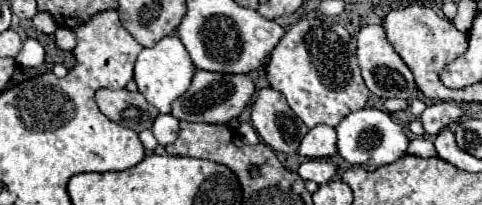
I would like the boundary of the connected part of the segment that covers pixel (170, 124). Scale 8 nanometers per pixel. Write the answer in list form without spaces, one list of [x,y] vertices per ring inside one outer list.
[[[158,115],[150,131],[154,133],[160,145],[168,145],[168,143],[174,143],[178,137],[178,123],[180,121],[172,115]]]

